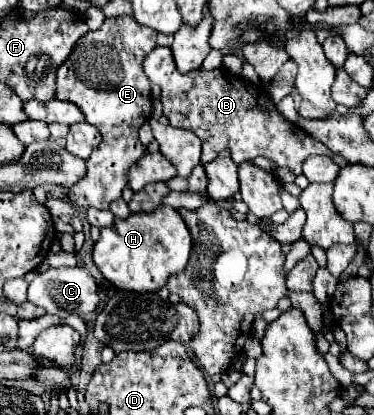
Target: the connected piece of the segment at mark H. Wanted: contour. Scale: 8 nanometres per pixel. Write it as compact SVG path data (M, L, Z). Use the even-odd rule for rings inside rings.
M160 205L152 213L132 213L128 219L114 219L114 225L100 231L100 239L94 245L94 263L102 271L102 275L122 291L136 291L136 293L152 293L158 291L168 283L168 277L180 273L190 257L192 237L180 213L172 207Z

